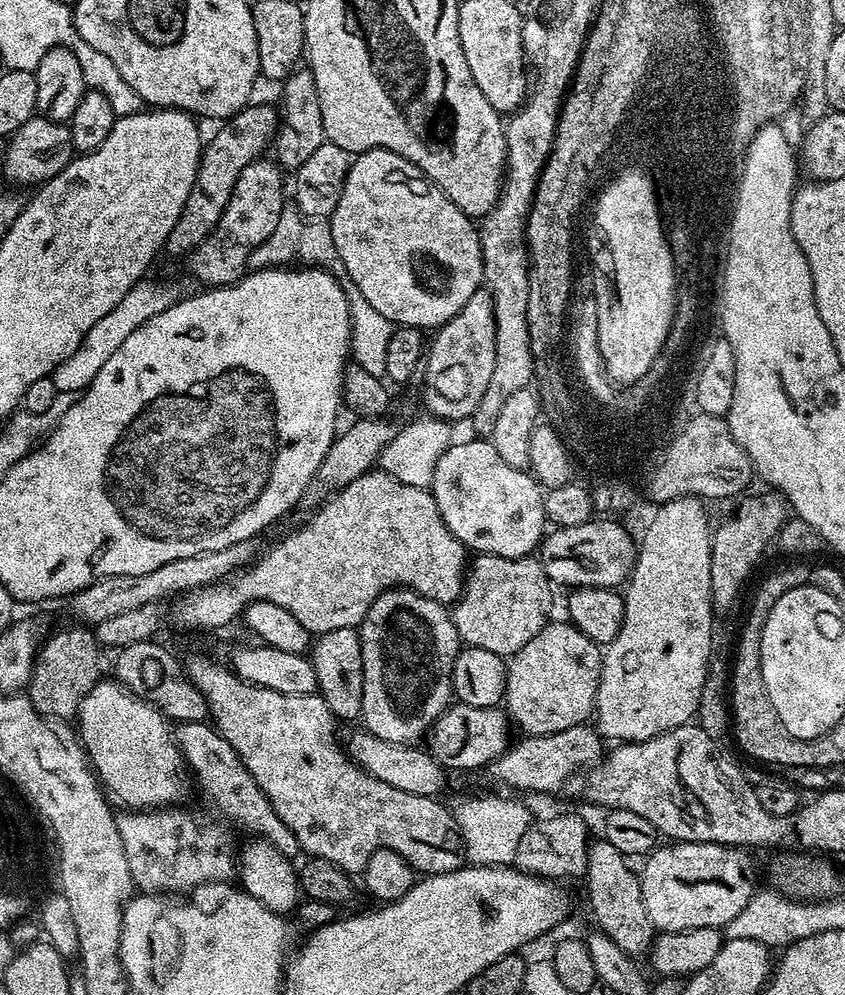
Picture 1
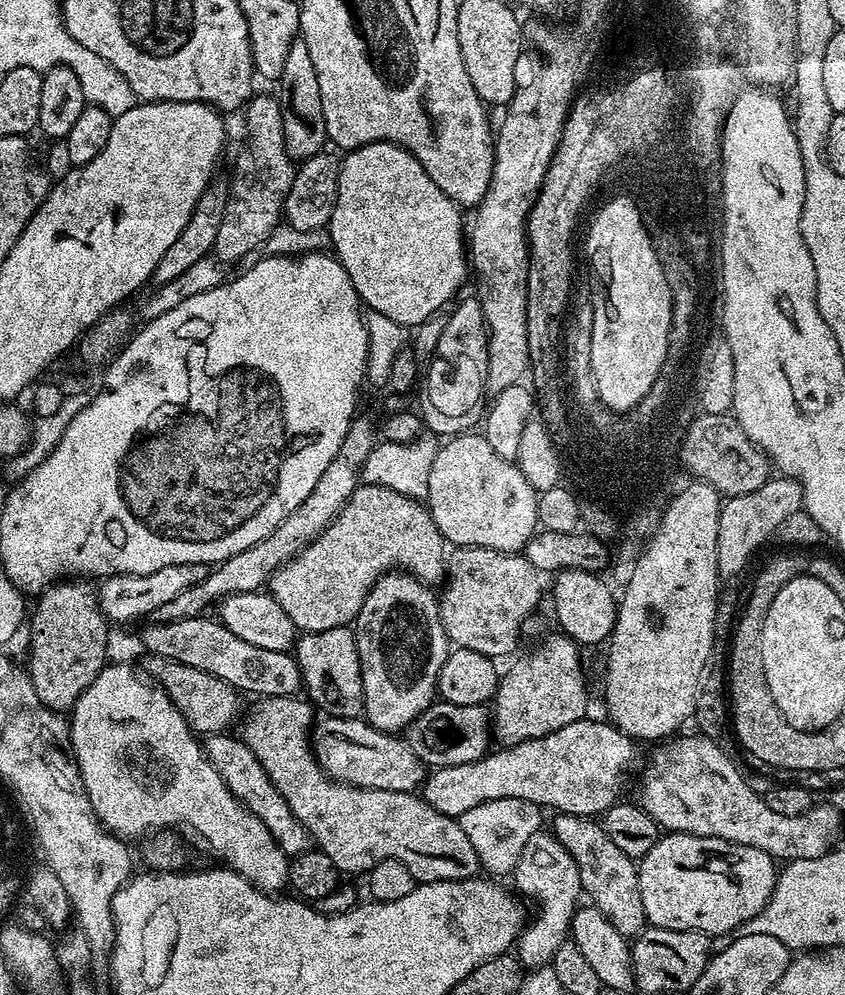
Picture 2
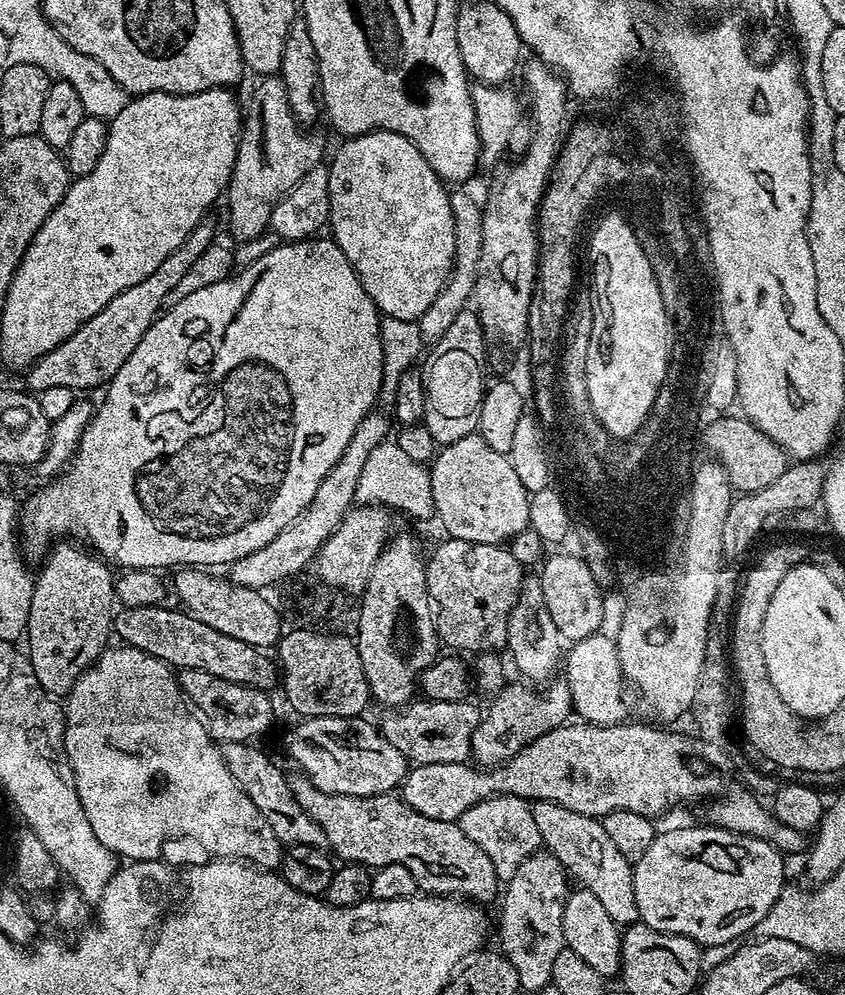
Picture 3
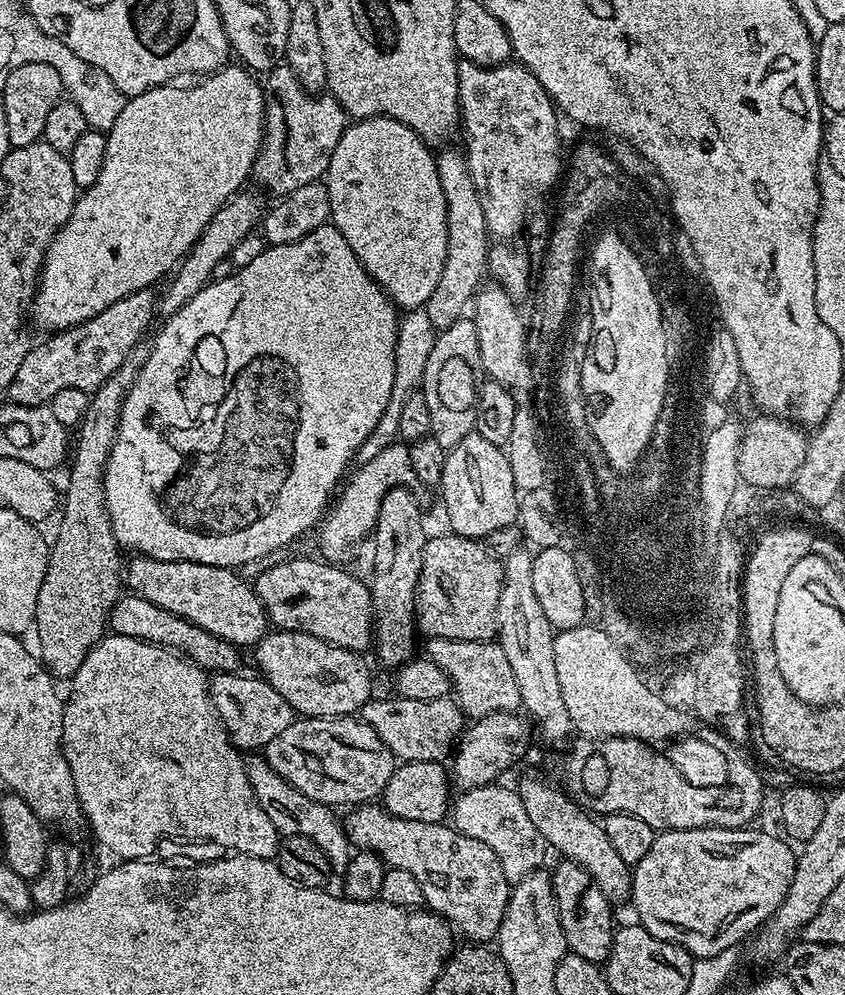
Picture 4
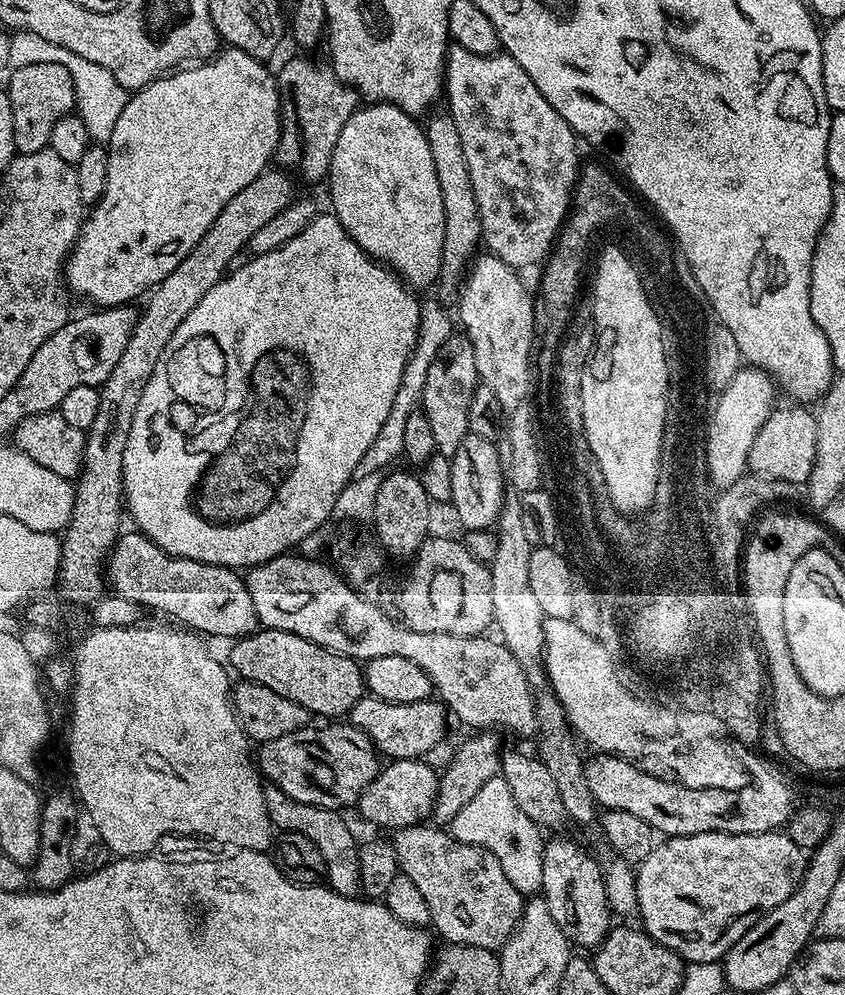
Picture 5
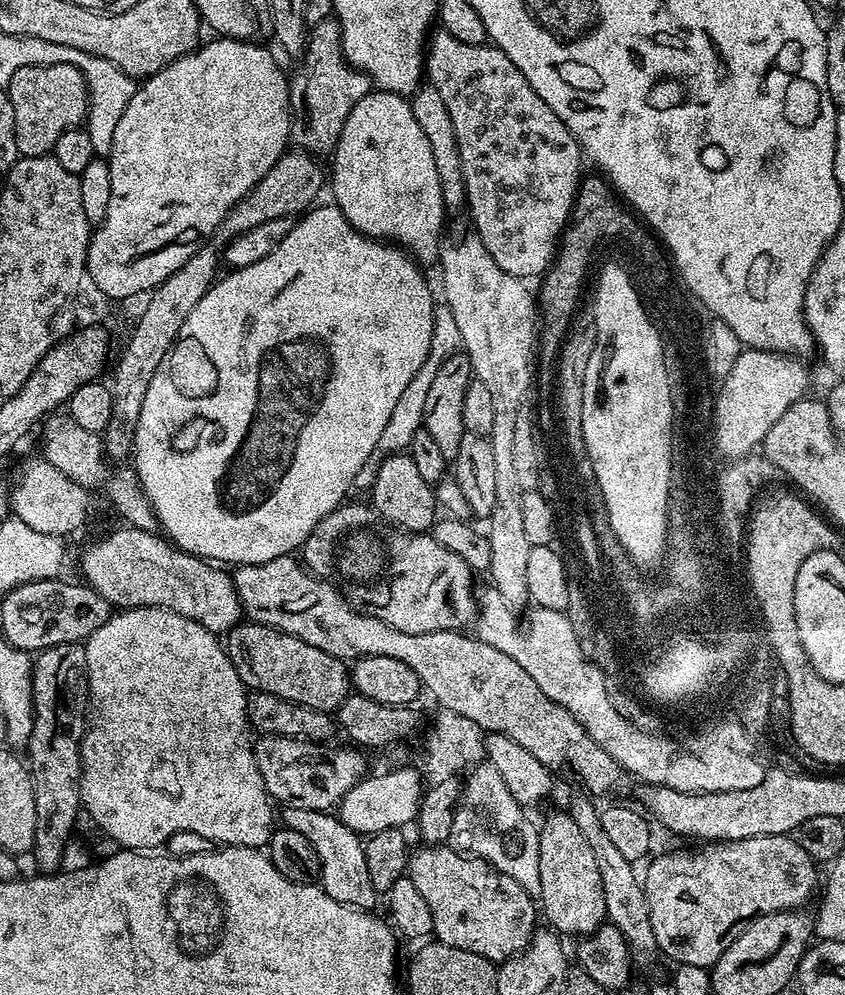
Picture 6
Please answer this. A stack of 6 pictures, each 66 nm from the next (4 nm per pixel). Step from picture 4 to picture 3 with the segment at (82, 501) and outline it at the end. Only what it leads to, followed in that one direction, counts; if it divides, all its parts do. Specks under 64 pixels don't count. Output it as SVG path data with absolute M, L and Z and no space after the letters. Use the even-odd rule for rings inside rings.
M76 542L57 543L47 553L44 562L44 569L40 573L38 571L35 573L32 585L30 618L26 629L26 641L28 640L26 651L34 666L34 672L38 674L40 685L50 693L67 694L78 682L78 678L82 678L87 668L90 668L109 647L108 635L110 637L113 635L114 613L118 608L116 576L111 572L113 569L109 561Z

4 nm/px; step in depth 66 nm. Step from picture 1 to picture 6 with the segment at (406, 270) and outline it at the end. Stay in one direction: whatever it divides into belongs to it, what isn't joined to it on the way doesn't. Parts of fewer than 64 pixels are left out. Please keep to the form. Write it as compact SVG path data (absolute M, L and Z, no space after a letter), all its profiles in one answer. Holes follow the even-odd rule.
M367 92L356 103L354 110L350 110L350 118L346 118L346 126L342 126L342 134L330 159L331 199L342 210L346 222L354 226L354 230L373 240L395 242L421 265L431 260L433 263L439 257L442 233L446 228L442 182L438 182L430 142L426 142L426 134L422 134L422 126L418 126L418 118L414 118L414 110L405 97L397 92Z

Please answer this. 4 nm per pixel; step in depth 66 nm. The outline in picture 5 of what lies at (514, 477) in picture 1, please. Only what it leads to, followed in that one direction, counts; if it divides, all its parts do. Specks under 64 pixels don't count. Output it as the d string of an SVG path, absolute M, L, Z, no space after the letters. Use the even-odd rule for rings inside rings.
M469 432L466 438L462 438L462 446L458 446L458 450L450 457L452 461L450 508L456 511L461 529L469 532L491 529L504 505L506 468L502 463L501 449L499 452L496 446L493 441L478 438L478 434Z

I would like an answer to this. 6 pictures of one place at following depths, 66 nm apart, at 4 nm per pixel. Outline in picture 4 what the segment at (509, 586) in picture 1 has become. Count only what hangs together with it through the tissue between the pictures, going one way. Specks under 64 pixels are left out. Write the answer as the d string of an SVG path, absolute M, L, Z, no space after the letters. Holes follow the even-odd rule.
M433 535L429 539L424 557L422 558L422 574L416 587L416 611L418 613L418 628L425 637L437 640L465 640L478 642L492 640L497 635L498 600L504 585L504 565L495 560L480 540L469 540L467 536Z

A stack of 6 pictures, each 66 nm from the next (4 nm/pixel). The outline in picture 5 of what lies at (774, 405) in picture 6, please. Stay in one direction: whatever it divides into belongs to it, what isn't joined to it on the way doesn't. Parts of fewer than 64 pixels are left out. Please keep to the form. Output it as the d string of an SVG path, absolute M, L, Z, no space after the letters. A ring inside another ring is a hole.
M755 366L745 367L734 374L734 378L725 387L725 394L720 400L720 412L716 412L712 423L712 477L718 489L734 486L745 475L750 446L754 446L758 430L762 430L770 418L777 403L776 396L778 397L778 388L772 377Z

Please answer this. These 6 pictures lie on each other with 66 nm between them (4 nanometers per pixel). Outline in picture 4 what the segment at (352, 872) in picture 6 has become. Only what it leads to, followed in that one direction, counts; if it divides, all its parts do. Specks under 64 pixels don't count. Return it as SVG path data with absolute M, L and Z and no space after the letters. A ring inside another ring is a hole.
M252 754L247 757L244 769L250 778L250 786L266 814L270 817L270 822L274 822L276 829L280 831L281 837L286 836L305 836L322 850L322 854L328 860L329 869L333 873L340 874L347 866L347 862L353 856L353 849L345 827L332 814L333 809L327 804L319 804L310 798L306 798L282 774L274 774L274 770L264 761L263 755Z

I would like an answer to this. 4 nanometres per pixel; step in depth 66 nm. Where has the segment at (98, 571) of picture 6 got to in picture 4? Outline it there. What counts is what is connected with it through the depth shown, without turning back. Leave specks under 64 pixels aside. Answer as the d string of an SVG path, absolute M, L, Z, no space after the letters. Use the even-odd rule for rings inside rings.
M139 554L133 555L131 557L133 560L126 564L126 588L129 593L133 596L141 596L142 598L146 598L146 602L154 602L154 606L158 606L159 608L165 608L166 610L170 610L174 614L178 614L182 618L186 618L191 624L194 626L198 626L202 630L206 630L210 634L214 634L218 638L222 638L228 644L234 644L237 646L245 646L244 644L248 644L248 646L255 646L261 638L267 636L270 631L270 621L268 615L266 614L266 610L264 609L264 604L258 598L258 594L256 593L255 587L251 583L248 584L243 580L239 575L241 574L239 571L230 569L230 568L219 568L218 566L210 566L209 564L199 564L198 562L190 562L189 560L155 560L154 558L150 558L149 556L142 556Z

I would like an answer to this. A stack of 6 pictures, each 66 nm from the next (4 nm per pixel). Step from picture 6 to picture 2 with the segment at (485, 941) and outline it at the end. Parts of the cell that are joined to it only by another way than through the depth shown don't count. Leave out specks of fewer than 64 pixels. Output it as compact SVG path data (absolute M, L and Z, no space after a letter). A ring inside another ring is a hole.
M265 696L255 703L252 713L249 716L247 713L242 720L243 742L250 746L258 762L262 762L270 782L274 782L274 786L278 786L278 794L286 798L286 806L290 806L294 818L298 818L298 822L306 826L313 845L324 852L330 862L334 862L337 873L367 874L383 860L402 862L402 866L406 866L406 870L410 870L412 877L421 884L471 880L481 871L478 854L474 854L474 846L470 846L470 838L466 838L466 830L462 830L459 819L438 814L438 810L434 810L434 806L427 804L416 792L355 788L353 784L331 779L316 761L316 754L312 750L310 733L314 728L314 708L307 699L296 696Z

